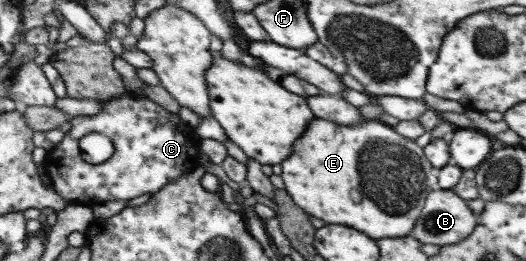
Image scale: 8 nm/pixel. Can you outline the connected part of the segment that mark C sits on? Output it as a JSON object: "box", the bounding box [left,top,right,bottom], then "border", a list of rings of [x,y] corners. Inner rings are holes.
{"box":[41,92,199,207],"border":[[[127,92],[115,97],[111,95],[102,101],[100,110],[95,115],[78,115],[68,122],[70,129],[64,133],[60,142],[47,150],[41,163],[50,182],[48,187],[55,191],[64,203],[85,204],[91,207],[107,201],[128,201],[145,193],[155,194],[165,185],[199,166],[199,147],[193,128],[179,119],[179,114],[166,111],[146,97],[135,97]],[[89,132],[106,133],[111,136],[113,154],[103,163],[91,165],[81,160],[78,139]]]}

